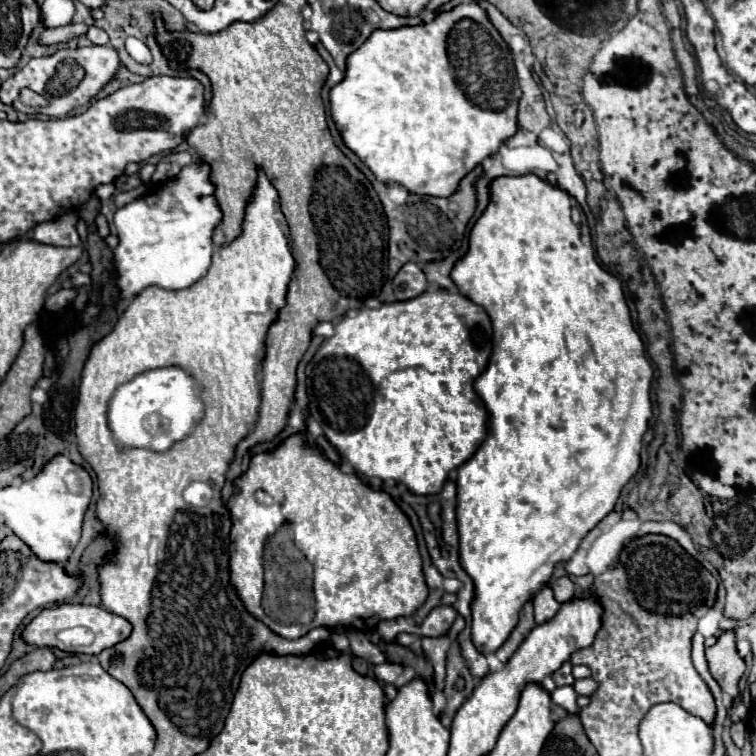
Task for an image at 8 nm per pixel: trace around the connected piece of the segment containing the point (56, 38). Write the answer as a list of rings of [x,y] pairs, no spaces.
[[[66,25],[66,27],[56,27],[56,29],[48,29],[42,35],[42,43],[60,43],[60,41],[70,41],[76,39],[78,35],[84,35],[88,31],[86,25]]]

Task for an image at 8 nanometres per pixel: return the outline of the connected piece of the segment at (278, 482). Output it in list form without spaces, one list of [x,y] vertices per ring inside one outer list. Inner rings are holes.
[[[294,433],[290,435],[288,439],[284,439],[276,449],[272,451],[266,451],[266,453],[256,453],[252,455],[250,459],[250,465],[248,465],[248,471],[238,477],[234,481],[236,485],[236,493],[228,499],[226,503],[226,509],[230,513],[230,519],[232,519],[232,533],[230,533],[230,585],[234,585],[234,591],[238,593],[238,597],[242,597],[242,603],[246,605],[246,609],[250,609],[250,613],[254,613],[254,617],[258,617],[258,621],[262,621],[264,625],[268,625],[274,633],[278,633],[280,637],[284,639],[298,639],[302,635],[306,635],[310,629],[314,627],[332,627],[332,625],[350,625],[352,629],[360,629],[360,631],[372,631],[376,629],[376,625],[382,621],[382,619],[396,619],[400,615],[404,617],[410,617],[428,597],[428,587],[424,583],[424,575],[422,575],[422,561],[420,561],[420,553],[418,553],[418,545],[416,545],[416,535],[414,535],[414,529],[408,521],[408,517],[402,513],[402,509],[394,503],[394,499],[386,493],[386,491],[376,491],[372,487],[368,487],[366,483],[360,481],[358,475],[354,473],[342,473],[340,467],[336,463],[332,463],[318,447],[312,447],[306,439],[306,433]],[[284,521],[290,521],[290,527],[294,531],[294,539],[296,539],[296,545],[302,549],[302,553],[306,555],[306,559],[314,565],[314,609],[316,609],[316,615],[314,615],[314,621],[310,621],[310,625],[274,625],[274,621],[270,621],[270,617],[266,617],[266,613],[262,613],[262,607],[260,607],[260,601],[262,601],[262,547],[264,547],[264,541],[276,533],[276,529],[284,523]]]

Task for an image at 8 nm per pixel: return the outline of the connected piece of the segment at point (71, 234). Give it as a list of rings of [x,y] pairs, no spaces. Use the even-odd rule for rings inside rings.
[[[66,213],[54,223],[42,223],[34,229],[32,239],[36,243],[44,245],[54,245],[54,247],[76,247],[80,243],[78,233],[76,233],[76,213]]]

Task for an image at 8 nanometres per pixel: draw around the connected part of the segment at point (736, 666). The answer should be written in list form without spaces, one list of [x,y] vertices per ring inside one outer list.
[[[728,631],[728,633],[720,635],[716,645],[706,649],[706,659],[708,659],[710,673],[718,681],[722,691],[728,693],[730,697],[736,697],[738,681],[744,675],[746,665],[744,665],[744,659],[736,651],[734,633]]]

